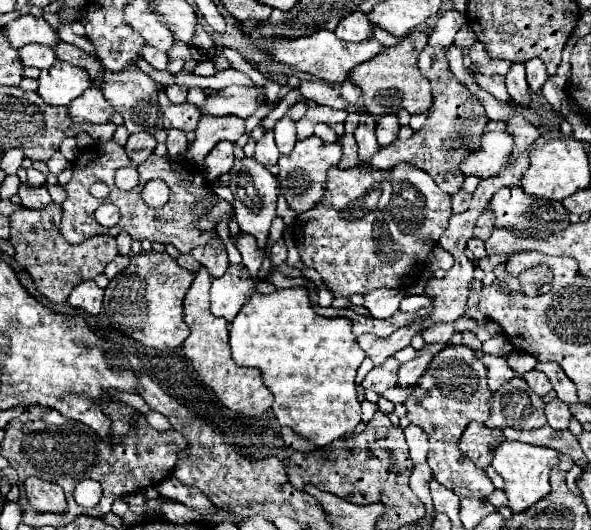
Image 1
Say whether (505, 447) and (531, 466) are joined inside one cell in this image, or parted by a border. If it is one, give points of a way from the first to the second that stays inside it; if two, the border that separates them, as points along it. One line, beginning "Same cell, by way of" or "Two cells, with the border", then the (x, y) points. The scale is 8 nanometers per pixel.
Same cell, by way of (518, 457)

